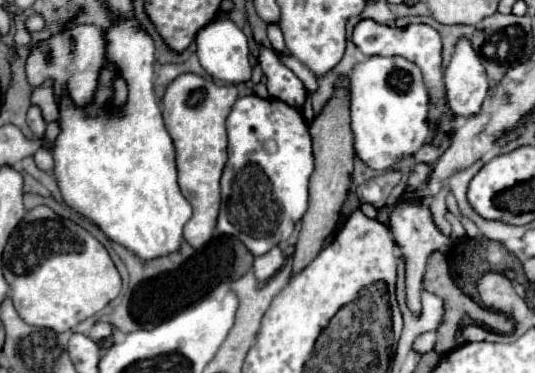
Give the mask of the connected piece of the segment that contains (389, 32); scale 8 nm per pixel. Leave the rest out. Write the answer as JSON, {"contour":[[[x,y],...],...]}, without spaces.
{"contour":[[[362,20],[352,34],[354,44],[366,54],[366,56],[404,56],[410,62],[414,62],[422,74],[424,74],[424,82],[430,94],[430,104],[438,110],[438,116],[430,116],[428,124],[432,128],[434,134],[452,134],[452,122],[454,122],[454,114],[448,108],[448,100],[446,100],[446,90],[444,90],[444,72],[442,72],[442,40],[440,34],[426,24],[408,24],[406,28],[388,28],[382,24],[376,24],[374,20]]]}

